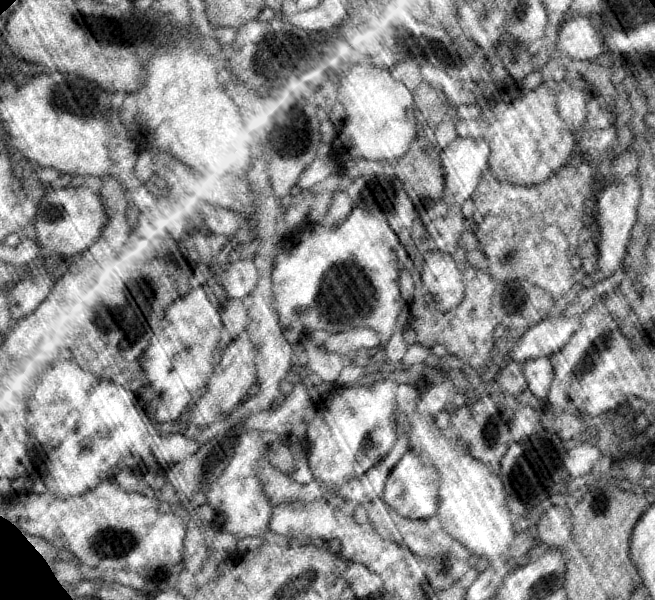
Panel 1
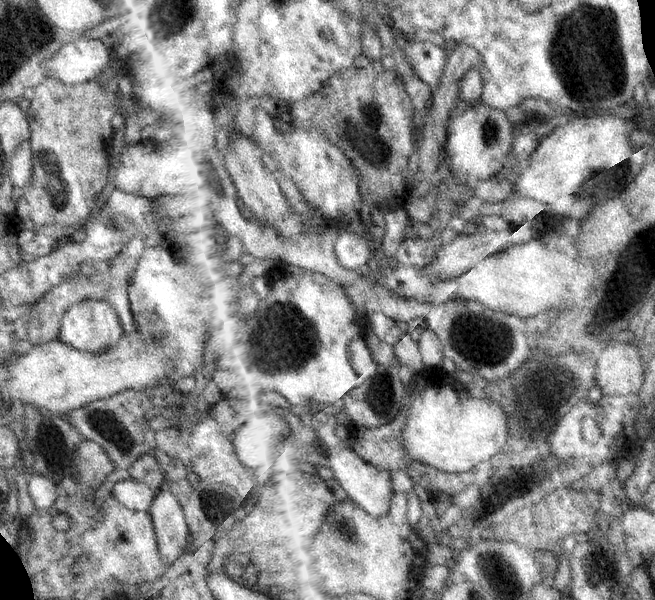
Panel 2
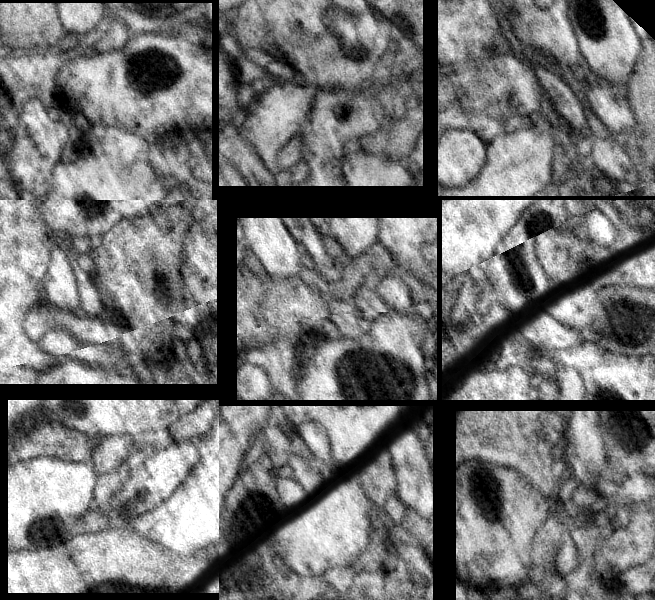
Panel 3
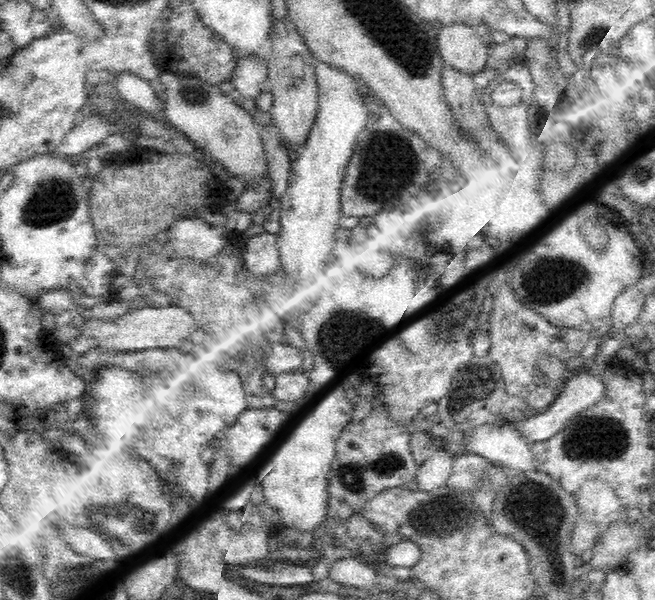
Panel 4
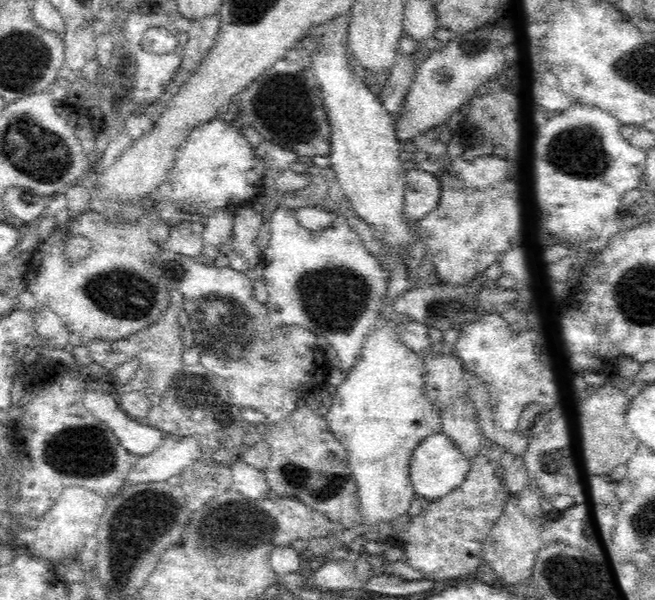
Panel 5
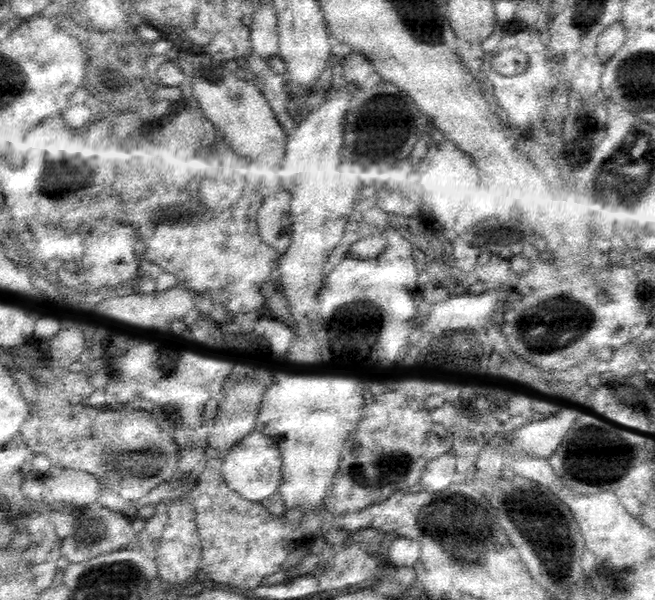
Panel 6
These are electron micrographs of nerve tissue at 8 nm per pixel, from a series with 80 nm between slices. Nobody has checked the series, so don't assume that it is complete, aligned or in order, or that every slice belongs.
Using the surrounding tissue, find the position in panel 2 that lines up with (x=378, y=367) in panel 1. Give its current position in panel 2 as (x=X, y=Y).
(x=217, y=353)

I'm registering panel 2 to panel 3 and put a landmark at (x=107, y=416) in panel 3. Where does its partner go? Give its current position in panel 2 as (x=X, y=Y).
(x=475, y=171)

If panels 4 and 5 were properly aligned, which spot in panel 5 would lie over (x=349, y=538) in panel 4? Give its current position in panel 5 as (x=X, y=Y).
(x=333, y=546)

